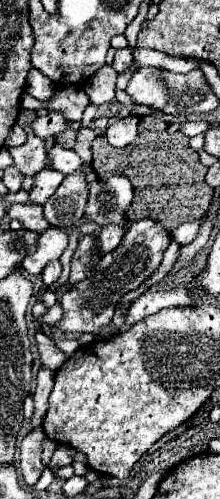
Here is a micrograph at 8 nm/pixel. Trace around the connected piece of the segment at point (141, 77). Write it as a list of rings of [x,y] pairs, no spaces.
[[[139,68],[129,80],[127,92],[135,104],[147,104],[157,110],[163,110],[169,102],[169,88],[161,78],[161,68]]]

